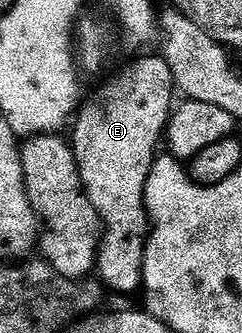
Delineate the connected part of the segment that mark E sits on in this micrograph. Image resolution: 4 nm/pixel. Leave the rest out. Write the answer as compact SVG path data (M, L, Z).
M156 56L141 57L138 61L123 66L106 85L101 85L94 91L90 101L88 98L78 108L71 125L71 144L81 182L89 196L91 207L95 207L103 226L95 273L106 290L114 289L117 293L133 293L142 288L145 242L149 240L151 230L149 215L145 212L145 184L158 152L157 144L160 141L162 144L163 134L175 108L171 67L167 67L164 56Z

